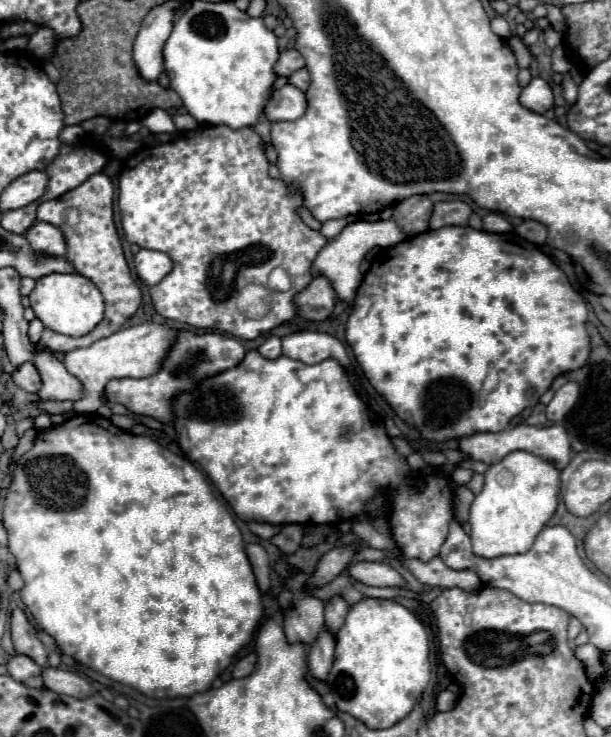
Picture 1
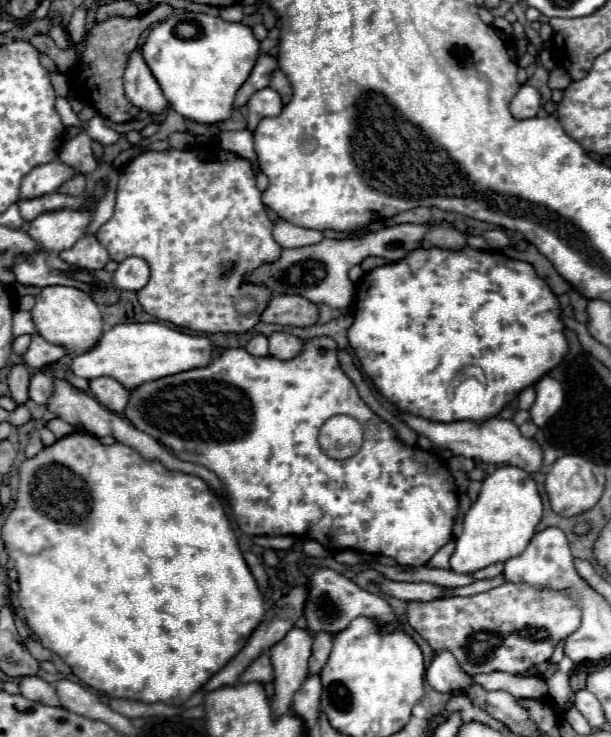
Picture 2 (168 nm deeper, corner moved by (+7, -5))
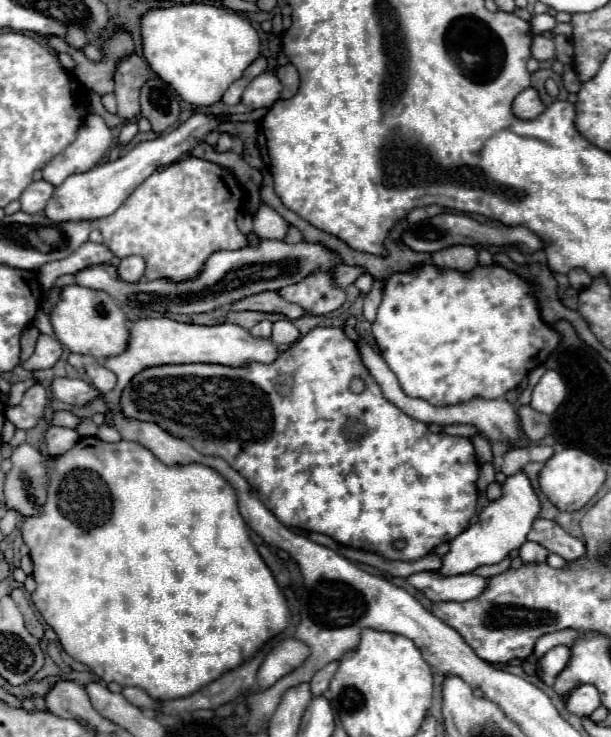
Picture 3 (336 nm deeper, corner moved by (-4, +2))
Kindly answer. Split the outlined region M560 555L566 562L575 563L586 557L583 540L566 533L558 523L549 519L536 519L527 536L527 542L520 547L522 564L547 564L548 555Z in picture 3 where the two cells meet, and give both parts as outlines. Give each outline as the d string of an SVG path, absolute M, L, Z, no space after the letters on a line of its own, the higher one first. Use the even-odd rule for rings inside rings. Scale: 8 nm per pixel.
M536 519L527 540L540 543L551 553L560 555L566 562L575 563L586 557L586 545L583 540L566 533L558 523L549 519Z
M527 540L519 550L519 558L522 560L522 564L547 564L548 555L551 554L551 551L545 549L544 546L540 543L535 543L533 541Z

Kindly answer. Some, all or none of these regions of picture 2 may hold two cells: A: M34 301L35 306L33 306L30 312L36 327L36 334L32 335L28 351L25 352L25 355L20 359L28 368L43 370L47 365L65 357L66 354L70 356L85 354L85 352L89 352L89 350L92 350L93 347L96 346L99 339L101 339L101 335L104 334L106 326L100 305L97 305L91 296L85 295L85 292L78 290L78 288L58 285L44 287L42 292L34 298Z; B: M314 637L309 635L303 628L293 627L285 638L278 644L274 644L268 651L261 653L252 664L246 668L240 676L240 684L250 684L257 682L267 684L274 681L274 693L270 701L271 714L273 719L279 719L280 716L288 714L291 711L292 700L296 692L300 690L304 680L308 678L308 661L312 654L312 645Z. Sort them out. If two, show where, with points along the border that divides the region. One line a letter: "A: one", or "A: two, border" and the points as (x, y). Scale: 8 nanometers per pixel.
A: two, border (36, 334), (39, 333), (51, 343), (60, 345), (67, 353)
B: two, border (268, 651), (272, 666), (274, 680)

